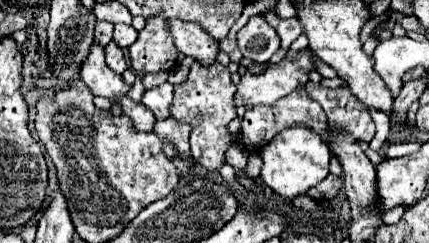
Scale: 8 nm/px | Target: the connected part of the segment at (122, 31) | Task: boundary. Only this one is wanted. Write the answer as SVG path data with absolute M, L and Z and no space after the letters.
M115 24L113 40L117 42L117 46L129 48L137 40L137 30L133 26L127 26L127 24Z

